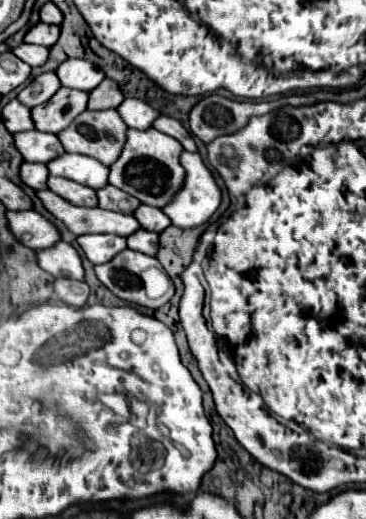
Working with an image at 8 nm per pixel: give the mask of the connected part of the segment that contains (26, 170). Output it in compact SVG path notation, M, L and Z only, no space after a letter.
M23 163L21 165L23 183L33 187L35 191L41 191L43 187L47 187L47 177L49 177L49 169L43 163Z

